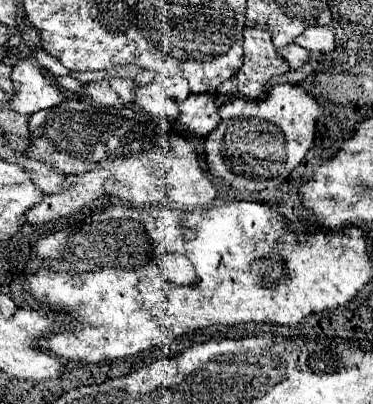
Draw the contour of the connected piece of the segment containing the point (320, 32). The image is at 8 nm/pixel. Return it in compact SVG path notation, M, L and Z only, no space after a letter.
M310 26L310 30L304 30L298 38L296 44L310 50L310 52L332 52L334 50L334 34L328 26Z

